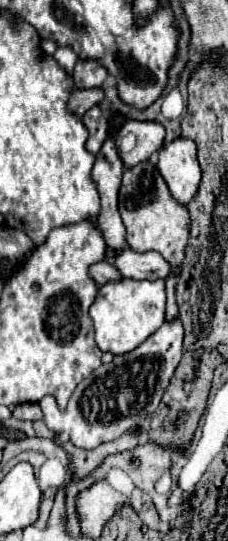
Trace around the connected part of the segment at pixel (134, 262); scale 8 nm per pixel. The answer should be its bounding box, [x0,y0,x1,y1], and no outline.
[105,246,171,280]

